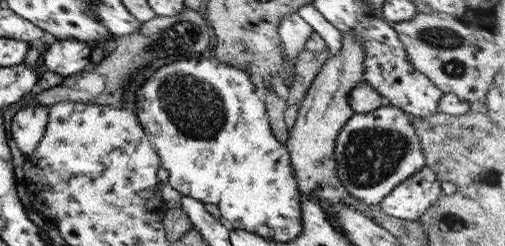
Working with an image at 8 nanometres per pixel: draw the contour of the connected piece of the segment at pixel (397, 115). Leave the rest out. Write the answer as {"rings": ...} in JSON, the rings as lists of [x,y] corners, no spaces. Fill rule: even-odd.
{"rings":[[[393,105],[350,116],[339,130],[333,150],[336,176],[346,192],[375,207],[397,184],[425,166],[419,138],[408,115]]]}

